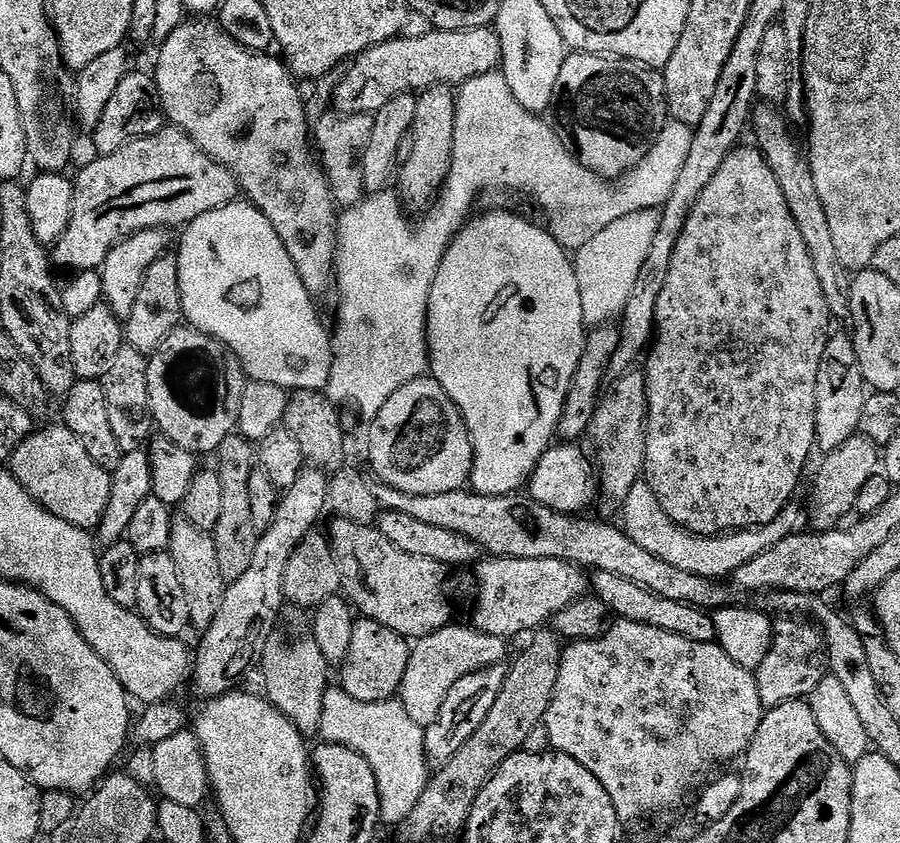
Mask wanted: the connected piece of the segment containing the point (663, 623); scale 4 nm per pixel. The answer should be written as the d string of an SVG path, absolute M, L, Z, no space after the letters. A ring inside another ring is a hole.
M592 572L590 588L594 595L605 604L613 617L646 626L658 626L658 630L666 630L670 634L678 634L682 638L690 638L690 642L710 644L715 641L714 622L705 609L670 602L670 598L658 598L654 594L642 590L642 586L634 586L634 582L626 582L626 578L618 578L618 574Z

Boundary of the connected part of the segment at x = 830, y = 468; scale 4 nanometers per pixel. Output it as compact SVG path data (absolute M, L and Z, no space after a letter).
M853 434L849 440L844 440L824 461L816 472L816 481L812 484L812 497L806 504L806 516L812 519L813 529L816 532L828 532L834 527L845 523L844 516L852 516L858 493L862 486L870 482L872 476L877 475L878 465L882 456L878 446L859 434Z

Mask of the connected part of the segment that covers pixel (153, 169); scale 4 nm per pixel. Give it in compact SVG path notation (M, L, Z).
M179 130L171 131L165 131L163 134L157 134L155 136L144 136L140 140L132 140L126 146L122 146L122 150L118 150L114 154L92 158L92 161L81 170L80 177L75 177L74 187L72 189L72 217L70 218L70 226L66 226L62 238L56 241L50 252L50 259L53 265L60 267L61 264L62 267L69 268L69 273L72 274L77 272L95 272L103 268L106 258L110 254L110 250L123 237L132 236L136 232L150 230L151 228L175 230L178 227L177 229L179 229L181 226L191 224L193 220L196 220L202 214L213 212L215 208L222 208L224 205L233 203L237 199L238 185L235 178L231 174L226 174L224 167L217 160L212 160L207 156L189 136L185 136Z

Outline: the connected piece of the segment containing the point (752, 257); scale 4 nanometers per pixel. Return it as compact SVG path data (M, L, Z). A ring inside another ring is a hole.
M737 146L722 162L722 170L710 178L710 186L702 190L702 198L694 202L694 210L690 210L690 218L686 218L686 226L682 226L682 238L678 238L678 246L674 246L674 258L670 262L670 274L666 274L666 287L662 289L662 294L658 298L658 310L656 311L656 330L654 339L647 353L648 368L644 381L648 387L648 423L646 425L646 458L644 459L643 479L650 486L650 490L658 498L662 510L671 520L688 532L696 536L722 536L729 532L743 532L745 528L761 528L774 518L785 508L787 504L793 503L796 487L800 484L800 479L804 476L804 467L808 464L808 459L812 456L812 447L816 444L816 387L818 386L818 366L822 362L822 354L826 350L830 339L828 327L834 323L832 311L828 309L826 294L822 294L822 282L818 282L818 274L814 274L814 262L810 262L810 250L806 250L806 242L802 242L802 234L798 231L798 222L794 222L794 214L790 214L790 206L786 206L786 198L782 198L782 186L778 186L778 178L774 178L774 170L766 162L766 158L760 153L760 149L755 146Z

